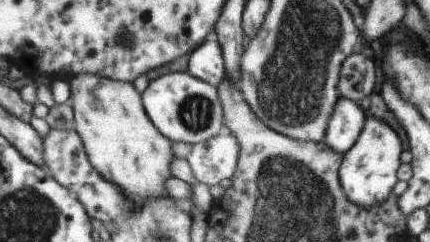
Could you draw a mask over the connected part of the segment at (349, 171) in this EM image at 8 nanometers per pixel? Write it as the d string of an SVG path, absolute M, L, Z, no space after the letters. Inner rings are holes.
M366 114L360 133L354 145L343 153L343 161L339 165L339 185L344 195L358 207L372 207L386 201L394 187L398 155L402 153L400 141L392 129L382 123L376 123L374 117Z

